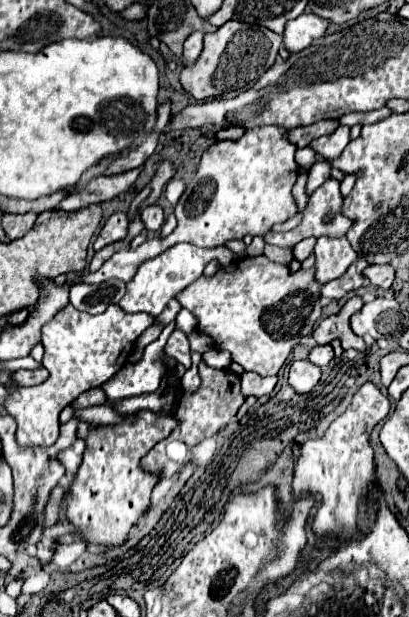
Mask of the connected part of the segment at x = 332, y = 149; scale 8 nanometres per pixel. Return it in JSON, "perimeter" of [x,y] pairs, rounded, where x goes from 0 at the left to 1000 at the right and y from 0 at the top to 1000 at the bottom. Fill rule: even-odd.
{"perimeter":[[[831,203],[814,216],[792,219],[782,225],[768,225],[768,232],[758,232],[758,238],[782,248],[787,254],[802,258],[826,258],[836,241],[858,229],[856,206]]]}

